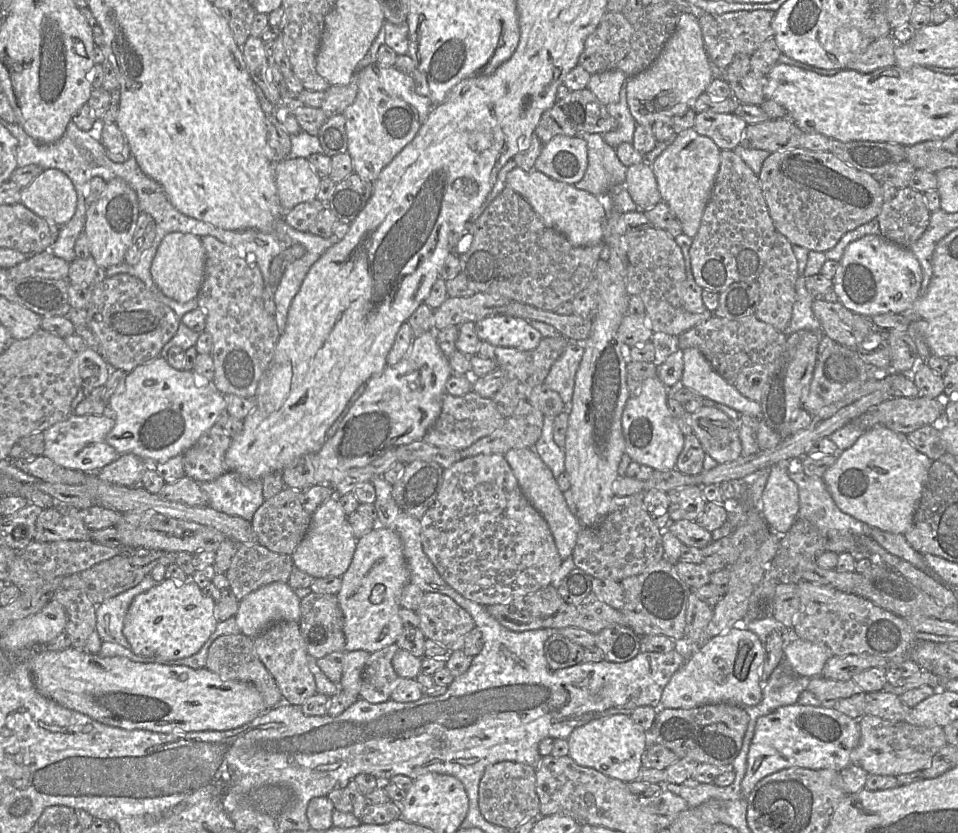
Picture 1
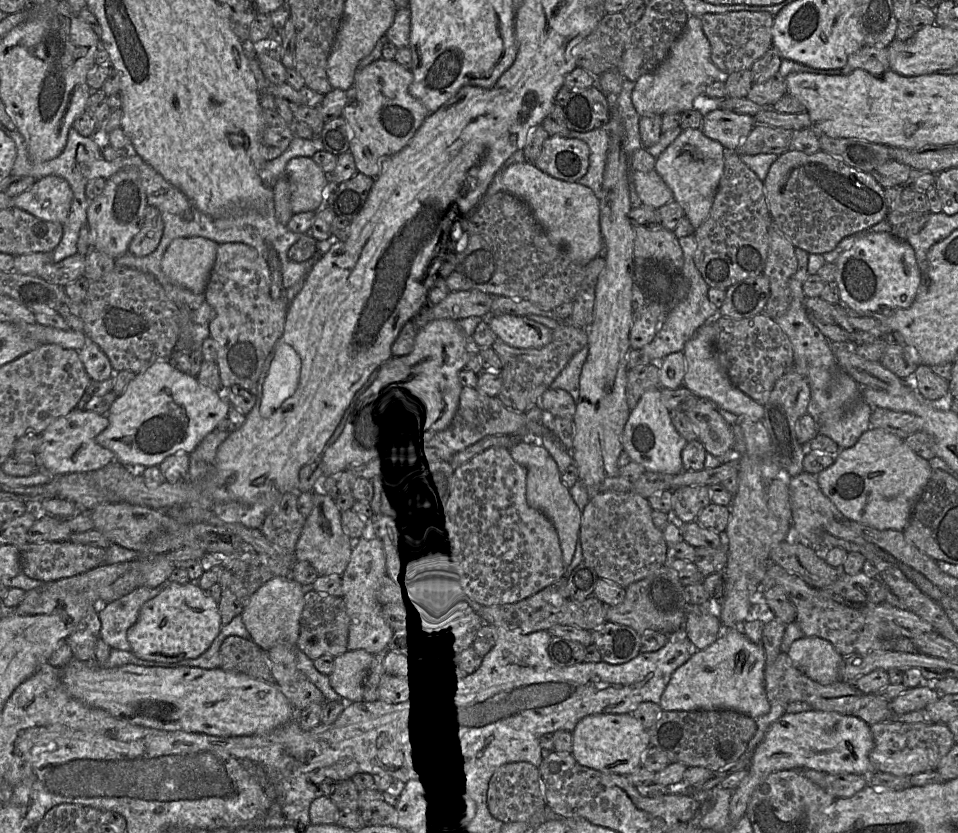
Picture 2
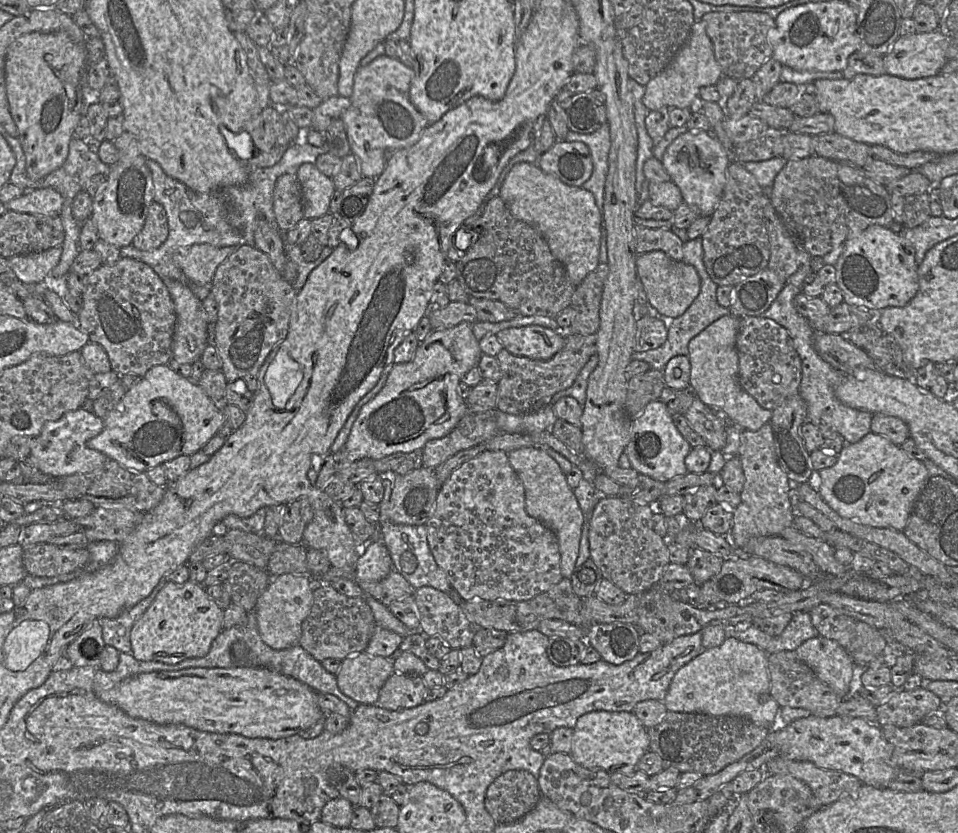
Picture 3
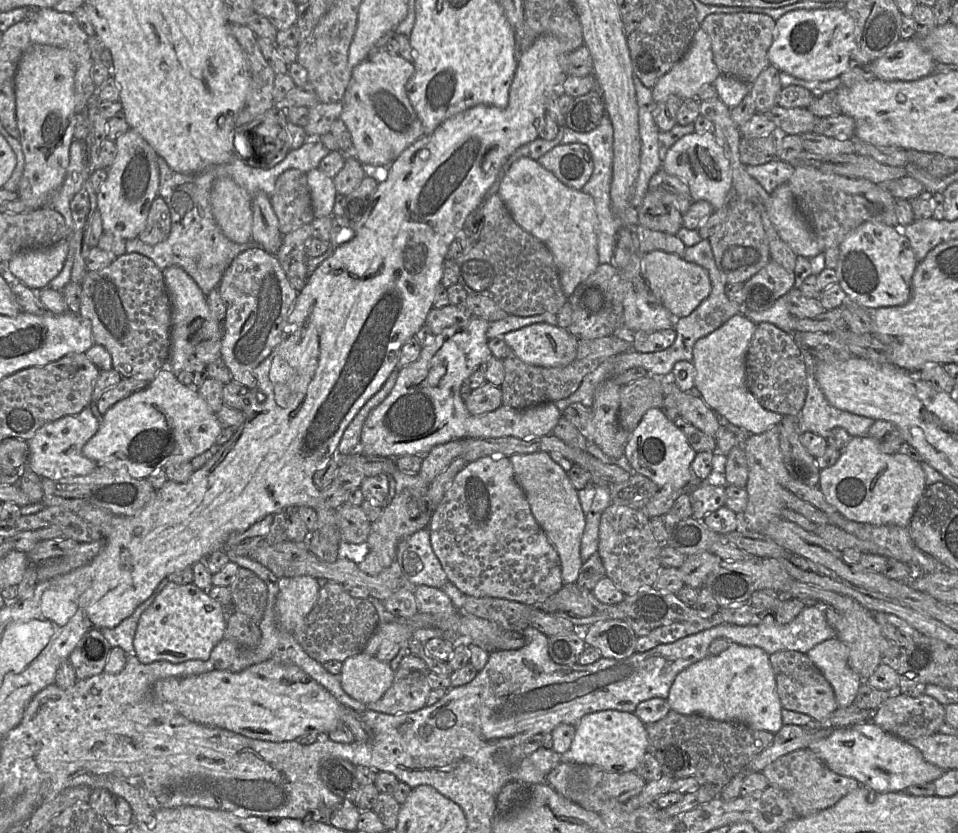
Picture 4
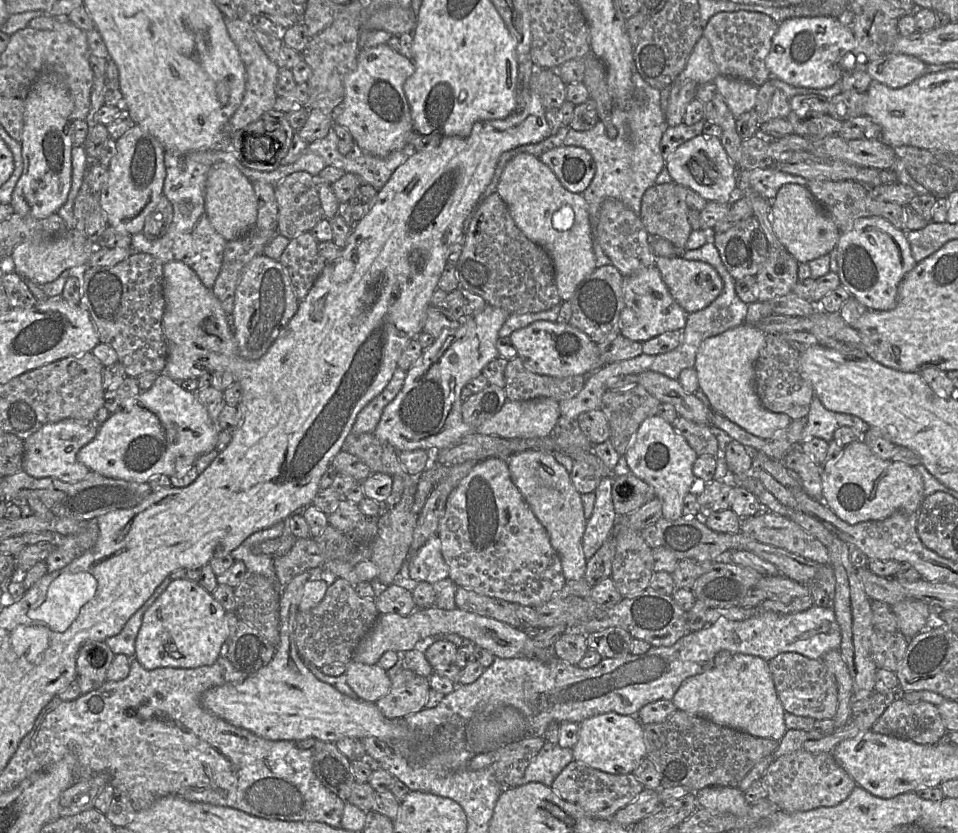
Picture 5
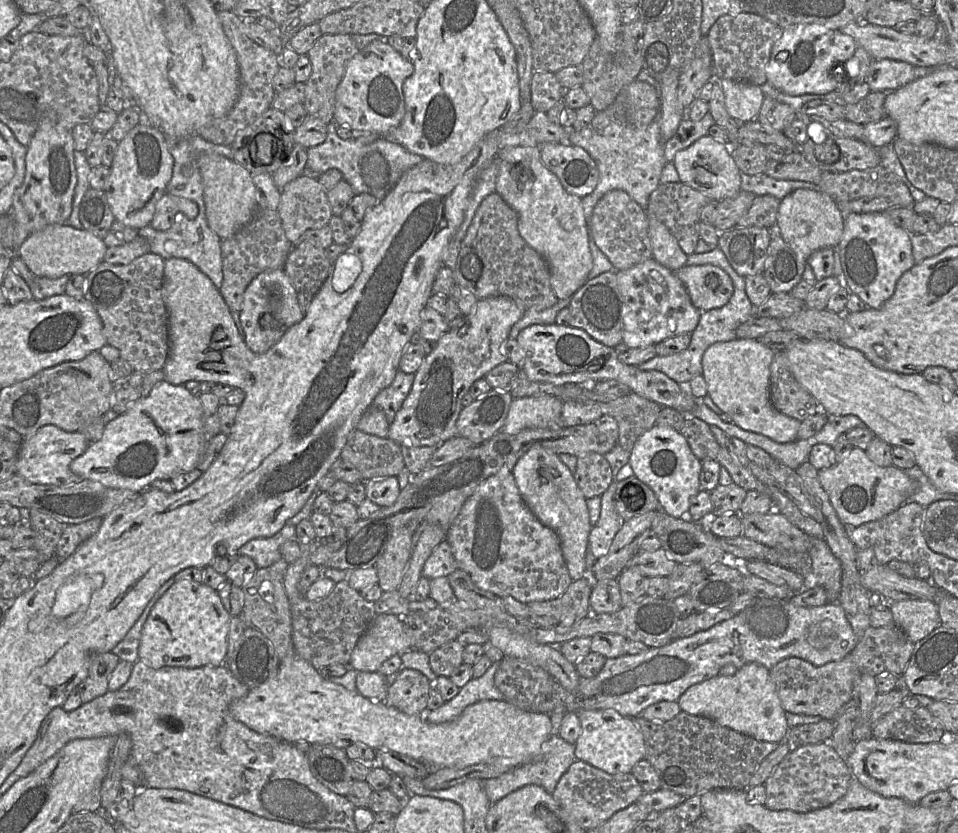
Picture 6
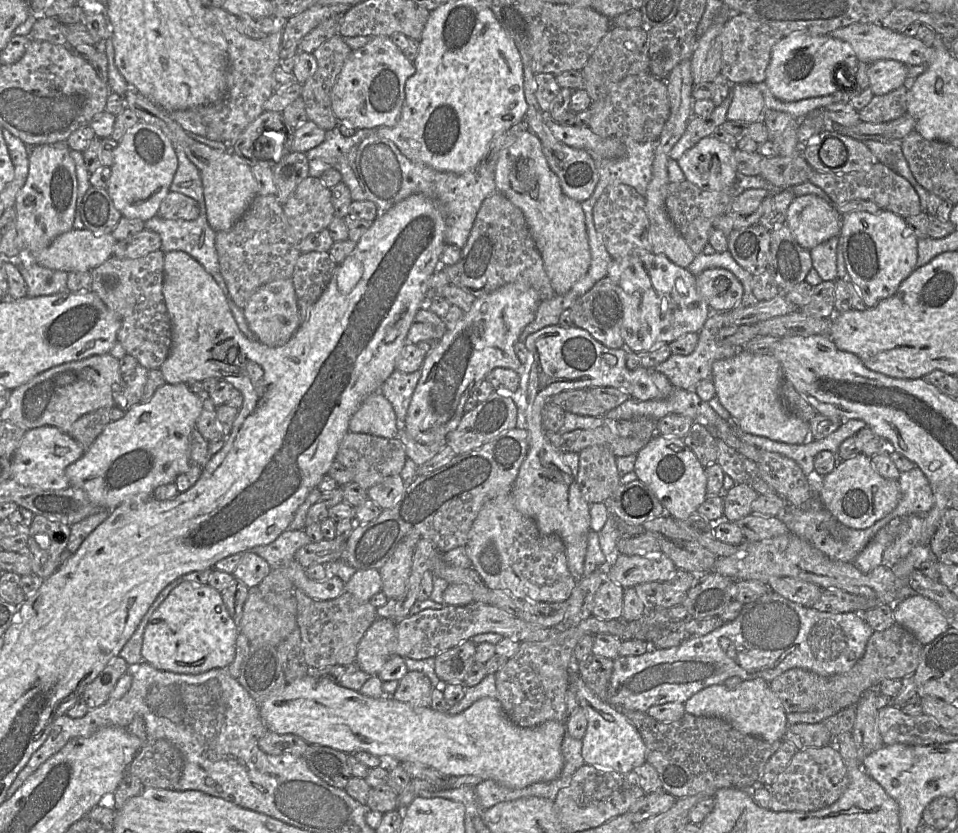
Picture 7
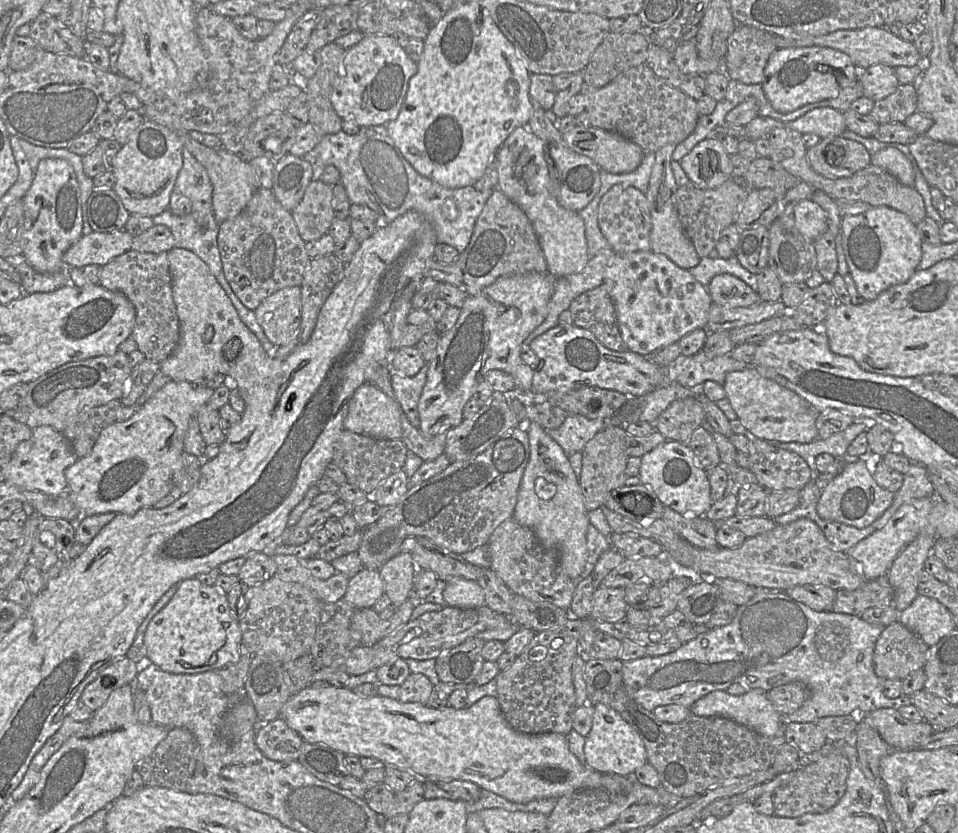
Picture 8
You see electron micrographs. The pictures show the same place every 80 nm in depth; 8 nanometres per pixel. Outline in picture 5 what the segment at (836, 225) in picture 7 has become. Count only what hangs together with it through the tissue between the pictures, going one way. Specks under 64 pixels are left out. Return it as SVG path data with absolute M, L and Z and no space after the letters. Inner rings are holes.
M785 184L779 189L771 201L770 222L779 241L798 263L808 263L829 254L837 246L841 235L808 188L799 184Z

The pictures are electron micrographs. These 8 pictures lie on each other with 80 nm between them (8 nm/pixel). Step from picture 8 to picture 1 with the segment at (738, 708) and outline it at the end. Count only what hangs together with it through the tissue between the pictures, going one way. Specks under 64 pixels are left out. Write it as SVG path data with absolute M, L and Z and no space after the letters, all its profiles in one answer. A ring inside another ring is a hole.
M731 627L711 638L672 675L662 692L661 709L690 709L713 703L756 706L762 700L760 673L764 645L749 629Z

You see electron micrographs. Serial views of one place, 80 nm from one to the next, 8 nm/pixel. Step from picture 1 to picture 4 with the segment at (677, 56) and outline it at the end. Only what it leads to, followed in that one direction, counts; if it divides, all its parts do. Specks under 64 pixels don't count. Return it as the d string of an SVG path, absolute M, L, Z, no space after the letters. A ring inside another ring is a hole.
M701 28L683 58L658 79L652 90L656 103L675 95L683 100L696 98L703 85L711 85L721 74L714 62L711 40Z

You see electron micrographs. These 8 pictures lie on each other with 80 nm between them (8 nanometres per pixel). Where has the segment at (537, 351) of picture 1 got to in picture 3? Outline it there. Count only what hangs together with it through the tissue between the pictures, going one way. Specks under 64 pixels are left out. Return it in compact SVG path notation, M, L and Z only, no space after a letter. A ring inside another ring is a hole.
M565 333L564 336L564 347L549 360L516 356L505 348L496 355L501 368L501 379L497 383L497 410L512 415L532 412L550 405L556 393L573 385L582 368L597 353L597 335Z

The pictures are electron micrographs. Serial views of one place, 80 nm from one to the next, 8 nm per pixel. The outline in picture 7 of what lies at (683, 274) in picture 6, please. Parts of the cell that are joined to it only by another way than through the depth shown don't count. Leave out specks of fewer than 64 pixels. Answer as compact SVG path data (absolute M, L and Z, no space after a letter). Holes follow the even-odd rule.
M707 269L695 277L698 291L711 311L728 311L741 302L744 287L729 270Z

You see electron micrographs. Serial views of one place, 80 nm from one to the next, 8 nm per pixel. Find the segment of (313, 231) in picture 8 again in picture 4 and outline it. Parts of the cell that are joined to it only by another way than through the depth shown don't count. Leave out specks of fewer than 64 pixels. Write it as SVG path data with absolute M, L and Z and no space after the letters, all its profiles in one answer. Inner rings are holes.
M297 169L283 172L276 180L271 204L283 236L310 224L315 216L306 173Z

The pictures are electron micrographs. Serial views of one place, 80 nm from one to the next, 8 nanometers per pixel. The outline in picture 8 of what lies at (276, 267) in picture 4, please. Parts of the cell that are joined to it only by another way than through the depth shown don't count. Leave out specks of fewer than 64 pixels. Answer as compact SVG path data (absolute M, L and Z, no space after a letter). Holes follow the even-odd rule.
M292 286L265 298L254 310L256 320L276 347L289 343L301 324L301 289Z

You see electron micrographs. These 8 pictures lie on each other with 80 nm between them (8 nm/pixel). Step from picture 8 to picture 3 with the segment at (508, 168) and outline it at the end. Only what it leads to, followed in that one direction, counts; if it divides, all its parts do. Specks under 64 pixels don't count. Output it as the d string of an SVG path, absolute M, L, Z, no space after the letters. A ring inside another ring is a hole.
M535 163L515 164L504 179L499 196L511 214L536 229L547 242L553 256L562 263L570 281L578 286L593 271L599 262L602 233L602 213L596 205L594 195L582 186L570 186L557 177L543 172Z

